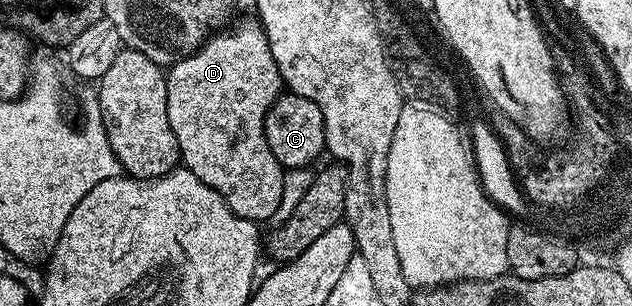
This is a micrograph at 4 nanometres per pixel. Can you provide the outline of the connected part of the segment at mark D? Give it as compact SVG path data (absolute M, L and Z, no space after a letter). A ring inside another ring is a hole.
M257 21L242 22L239 26L234 24L215 33L193 54L177 59L166 74L168 124L172 124L172 132L176 132L181 165L215 190L236 216L255 224L262 224L265 218L273 219L277 215L280 196L284 192L284 168L276 156L272 156L264 132L266 114L283 90L284 83L276 68L266 31Z

